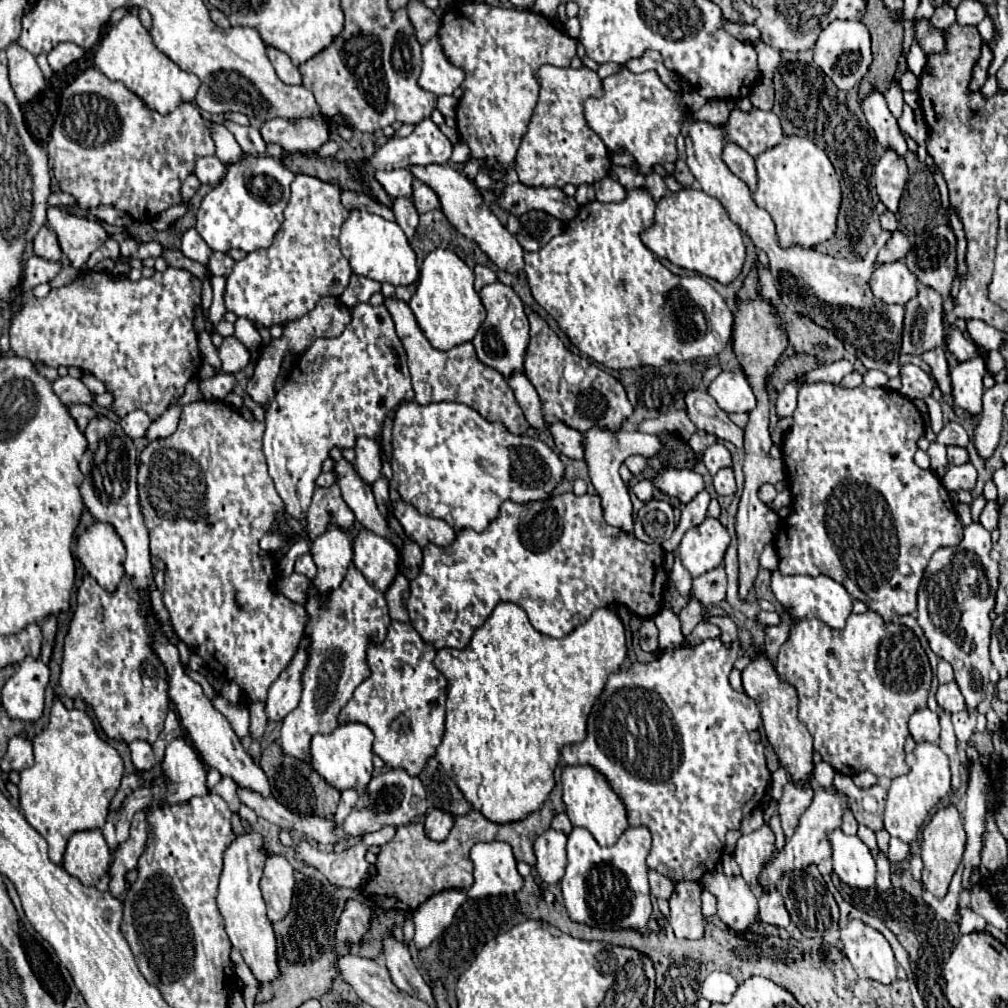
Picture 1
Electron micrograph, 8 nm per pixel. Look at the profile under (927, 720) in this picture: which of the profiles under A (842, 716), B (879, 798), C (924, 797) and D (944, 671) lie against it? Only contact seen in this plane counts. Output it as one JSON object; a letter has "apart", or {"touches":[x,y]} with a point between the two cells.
{"A":{"touches":[910,717]},"B":"apart","C":{"touches":[927,740]},"D":"apart"}

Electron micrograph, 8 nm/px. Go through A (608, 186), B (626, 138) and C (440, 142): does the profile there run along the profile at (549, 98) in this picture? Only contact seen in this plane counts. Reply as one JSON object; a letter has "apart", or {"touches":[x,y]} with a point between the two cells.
{"A":{"touches":[600,179]},"B":{"touches":[586,121]},"C":"apart"}

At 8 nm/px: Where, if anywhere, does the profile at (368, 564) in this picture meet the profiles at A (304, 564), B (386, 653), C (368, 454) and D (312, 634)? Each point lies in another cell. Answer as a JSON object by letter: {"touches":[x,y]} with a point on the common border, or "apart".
{"A":"apart","B":"apart","C":"apart","D":{"touches":[366,578]}}

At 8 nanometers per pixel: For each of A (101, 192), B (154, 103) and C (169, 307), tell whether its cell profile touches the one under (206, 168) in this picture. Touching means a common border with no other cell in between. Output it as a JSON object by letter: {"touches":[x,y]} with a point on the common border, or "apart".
{"A":{"touches":[199,156]},"B":"apart","C":"apart"}

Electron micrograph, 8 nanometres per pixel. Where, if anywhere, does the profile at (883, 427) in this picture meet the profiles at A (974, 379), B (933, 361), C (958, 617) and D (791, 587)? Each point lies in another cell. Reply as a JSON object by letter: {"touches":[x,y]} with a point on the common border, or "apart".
{"A":"apart","B":"apart","C":{"touches":[937,550]},"D":{"touches":[817,576]}}

